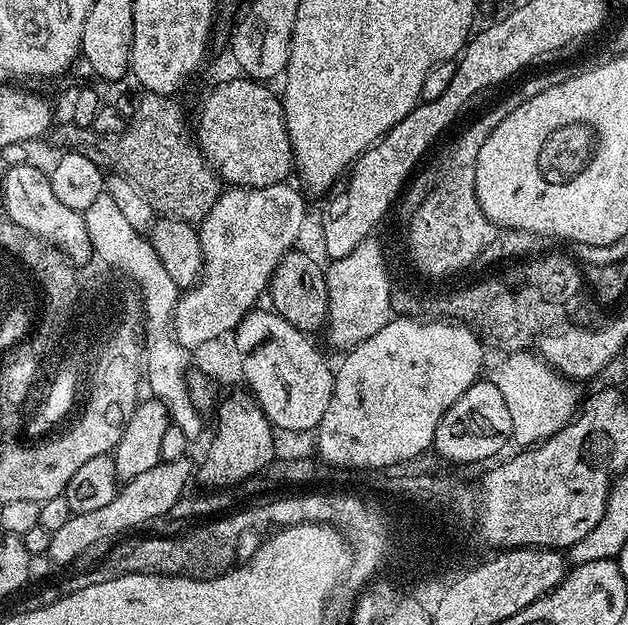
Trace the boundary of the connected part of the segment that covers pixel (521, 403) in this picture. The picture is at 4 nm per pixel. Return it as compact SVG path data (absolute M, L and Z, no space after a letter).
M531 351L513 352L505 355L504 360L496 369L490 373L490 379L498 390L502 392L503 401L506 402L507 409L510 410L510 419L513 423L511 439L517 440L520 446L535 446L545 440L549 440L554 433L562 430L572 417L577 415L578 409L582 404L582 395L575 383L569 380L567 376L551 368L539 355Z

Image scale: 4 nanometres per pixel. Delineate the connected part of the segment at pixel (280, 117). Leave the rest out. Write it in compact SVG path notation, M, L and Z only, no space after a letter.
M251 78L228 80L220 84L204 100L200 108L200 129L194 135L201 154L211 165L213 172L225 185L238 188L265 188L271 184L282 184L294 172L292 147L284 125L284 105L281 97L271 92L267 83Z

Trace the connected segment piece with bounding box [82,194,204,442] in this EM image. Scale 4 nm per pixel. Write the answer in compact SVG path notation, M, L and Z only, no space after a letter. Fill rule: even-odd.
M106 194L94 198L94 203L82 213L86 222L86 230L90 232L92 251L108 264L113 264L120 272L125 272L136 283L138 299L142 305L142 360L146 365L146 384L152 387L151 395L161 400L168 407L171 423L177 424L186 434L189 442L196 440L196 435L203 430L204 424L200 421L201 411L192 402L188 392L188 356L189 349L183 348L176 341L173 324L176 315L178 289L174 278L166 274L158 254L149 239L138 233L127 221L114 198Z

